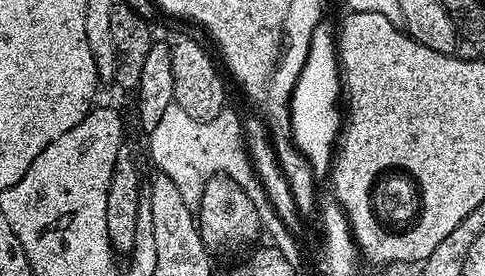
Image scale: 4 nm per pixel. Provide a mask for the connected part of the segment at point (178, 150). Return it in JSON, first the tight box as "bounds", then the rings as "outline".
{"bounds":[147,102,285,235],"outline":[[[172,102],[170,109],[162,116],[162,121],[147,136],[148,151],[152,154],[152,163],[161,175],[168,175],[178,185],[182,197],[190,205],[200,202],[200,194],[210,180],[218,175],[227,175],[229,179],[240,186],[254,201],[254,209],[258,209],[261,228],[272,235],[285,230],[284,223],[276,215],[271,201],[268,200],[260,183],[252,160],[249,158],[248,148],[245,146],[241,116],[236,116],[231,109],[225,109],[213,119],[195,119],[190,113],[185,113],[178,104]]]}

